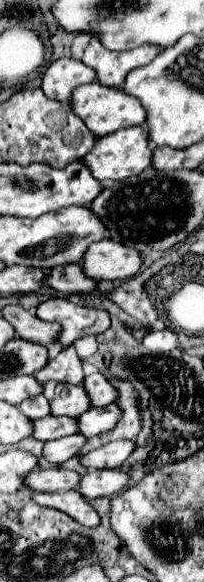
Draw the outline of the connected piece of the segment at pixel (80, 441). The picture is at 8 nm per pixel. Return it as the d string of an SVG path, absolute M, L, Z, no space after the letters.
M72 434L72 436L64 436L64 438L58 438L58 440L50 440L44 444L42 448L42 456L58 466L62 462L66 462L70 456L74 456L78 452L78 448L82 448L86 442L84 436L78 436L78 434Z

